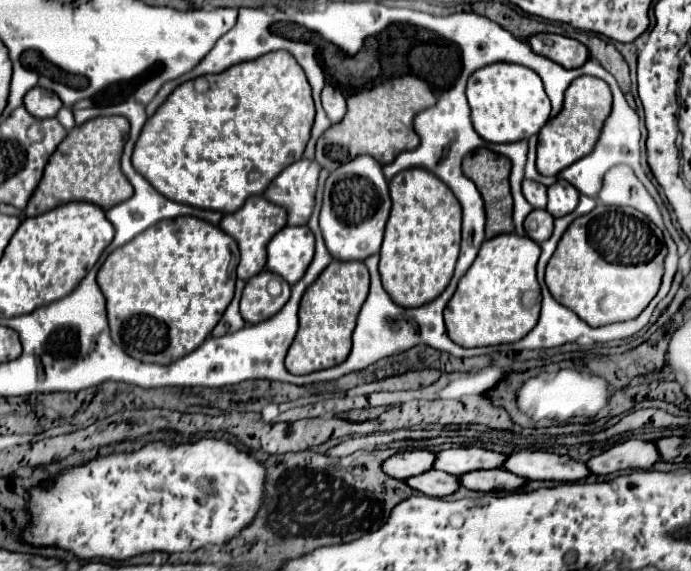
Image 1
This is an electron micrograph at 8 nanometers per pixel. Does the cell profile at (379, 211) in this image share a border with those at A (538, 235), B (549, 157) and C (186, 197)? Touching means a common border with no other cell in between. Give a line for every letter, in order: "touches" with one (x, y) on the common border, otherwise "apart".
A: apart
B: apart
C: apart

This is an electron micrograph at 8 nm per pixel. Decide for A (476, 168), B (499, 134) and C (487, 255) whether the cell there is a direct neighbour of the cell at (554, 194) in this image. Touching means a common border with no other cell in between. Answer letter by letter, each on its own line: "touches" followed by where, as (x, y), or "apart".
A: apart
B: apart
C: apart

